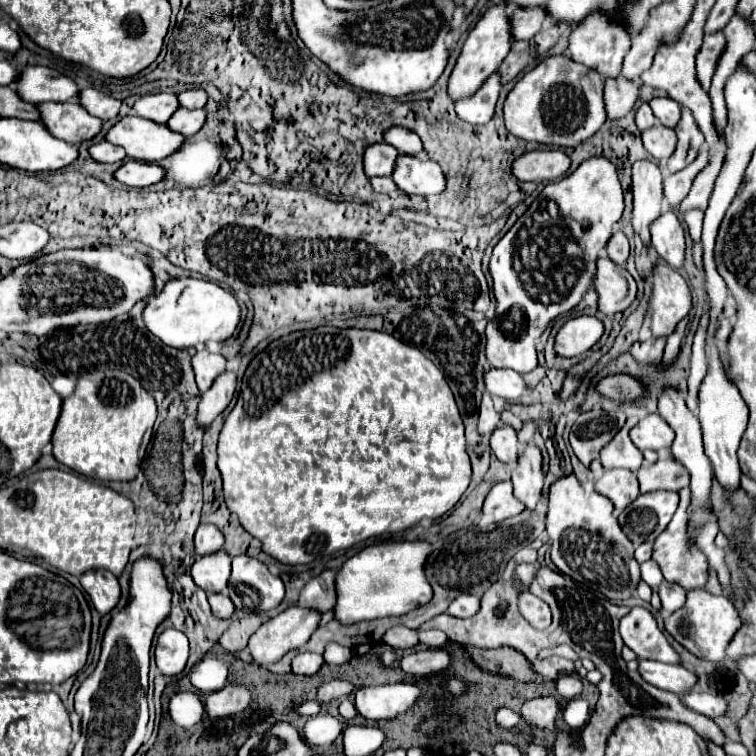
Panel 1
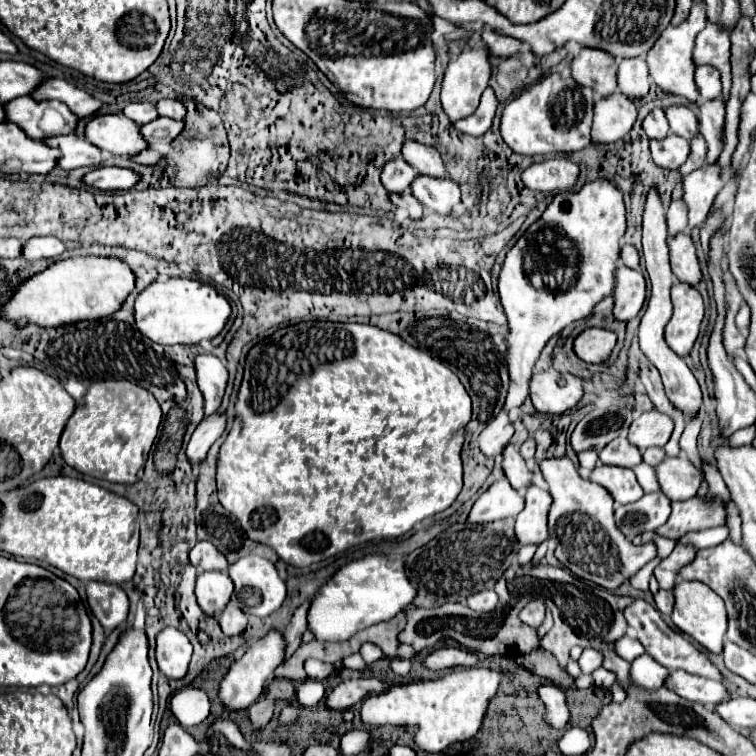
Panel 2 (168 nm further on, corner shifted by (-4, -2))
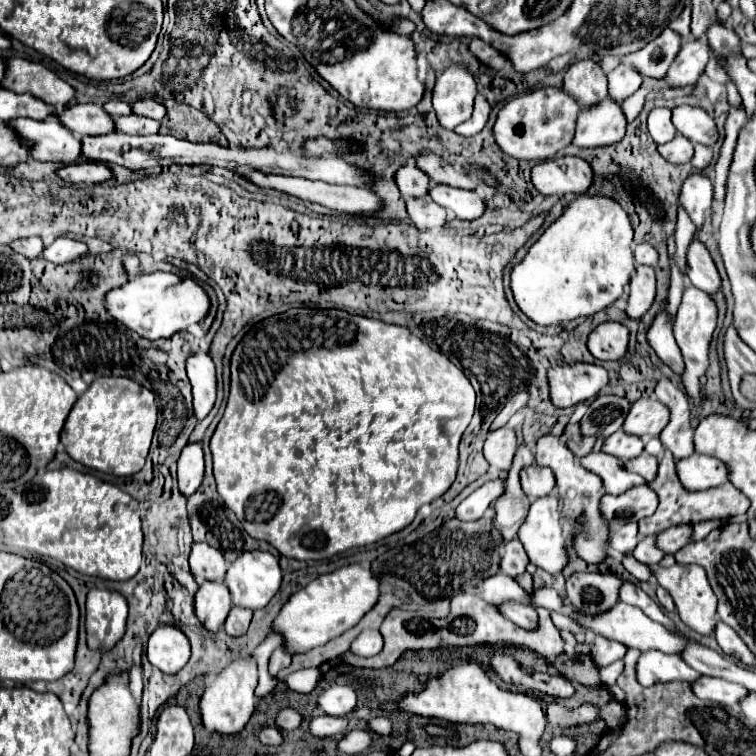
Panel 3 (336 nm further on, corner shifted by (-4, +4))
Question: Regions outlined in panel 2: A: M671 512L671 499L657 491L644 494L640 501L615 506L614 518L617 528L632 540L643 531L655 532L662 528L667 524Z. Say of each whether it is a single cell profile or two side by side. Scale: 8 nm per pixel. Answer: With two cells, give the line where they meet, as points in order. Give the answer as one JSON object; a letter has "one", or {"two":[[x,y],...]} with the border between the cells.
{"A":"one"}

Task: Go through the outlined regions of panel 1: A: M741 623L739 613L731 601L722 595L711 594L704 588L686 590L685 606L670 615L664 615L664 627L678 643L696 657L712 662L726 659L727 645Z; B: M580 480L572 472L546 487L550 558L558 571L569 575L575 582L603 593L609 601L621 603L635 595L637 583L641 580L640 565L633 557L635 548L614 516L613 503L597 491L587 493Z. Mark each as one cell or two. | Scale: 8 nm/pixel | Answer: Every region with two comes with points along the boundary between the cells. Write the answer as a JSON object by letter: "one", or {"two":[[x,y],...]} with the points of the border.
{"A":"one","B":"one"}

